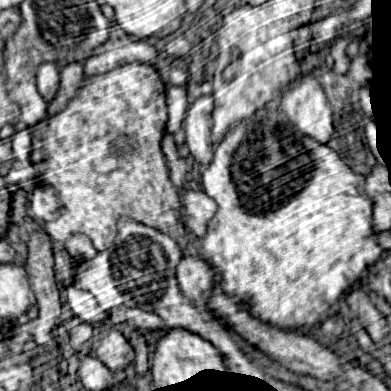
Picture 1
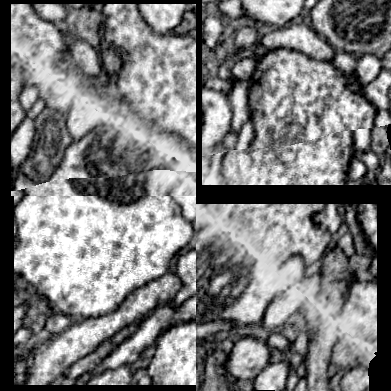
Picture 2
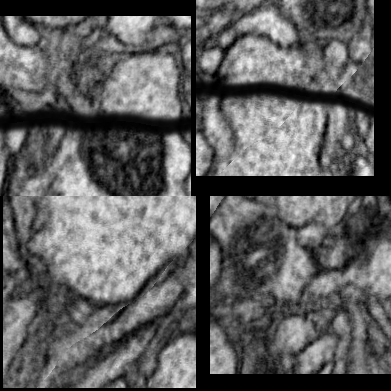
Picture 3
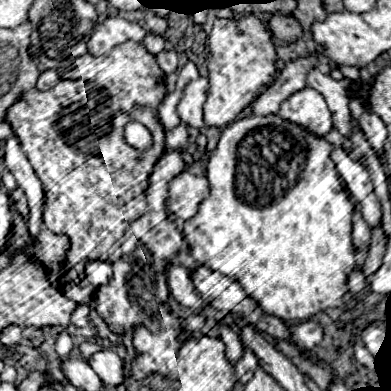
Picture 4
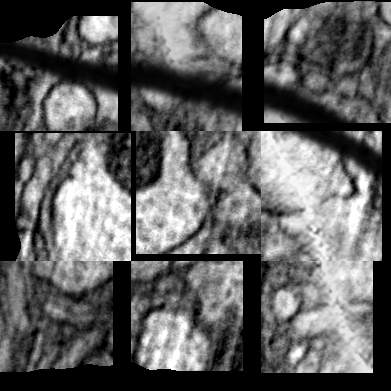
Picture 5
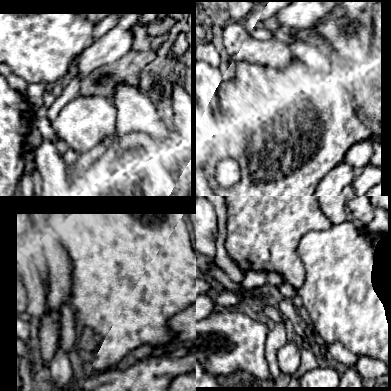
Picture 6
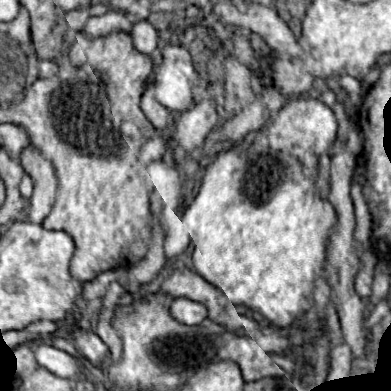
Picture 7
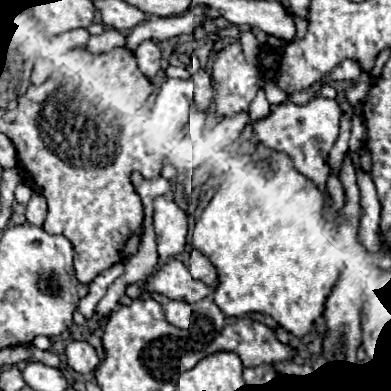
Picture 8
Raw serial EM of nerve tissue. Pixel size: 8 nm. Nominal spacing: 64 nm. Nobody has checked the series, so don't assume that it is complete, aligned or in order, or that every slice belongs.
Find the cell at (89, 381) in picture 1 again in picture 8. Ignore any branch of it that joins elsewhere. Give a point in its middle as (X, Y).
(50, 381)

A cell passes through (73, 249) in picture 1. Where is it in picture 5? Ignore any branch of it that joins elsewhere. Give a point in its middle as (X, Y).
(292, 223)

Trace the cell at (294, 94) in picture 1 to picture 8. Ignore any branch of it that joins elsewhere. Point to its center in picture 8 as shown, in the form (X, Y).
(309, 132)

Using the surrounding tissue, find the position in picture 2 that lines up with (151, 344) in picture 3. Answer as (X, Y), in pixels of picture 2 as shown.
(153, 332)

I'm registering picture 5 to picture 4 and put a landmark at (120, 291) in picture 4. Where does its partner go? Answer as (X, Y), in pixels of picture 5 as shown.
(271, 242)

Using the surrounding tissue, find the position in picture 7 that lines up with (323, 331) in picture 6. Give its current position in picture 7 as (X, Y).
(53, 317)

